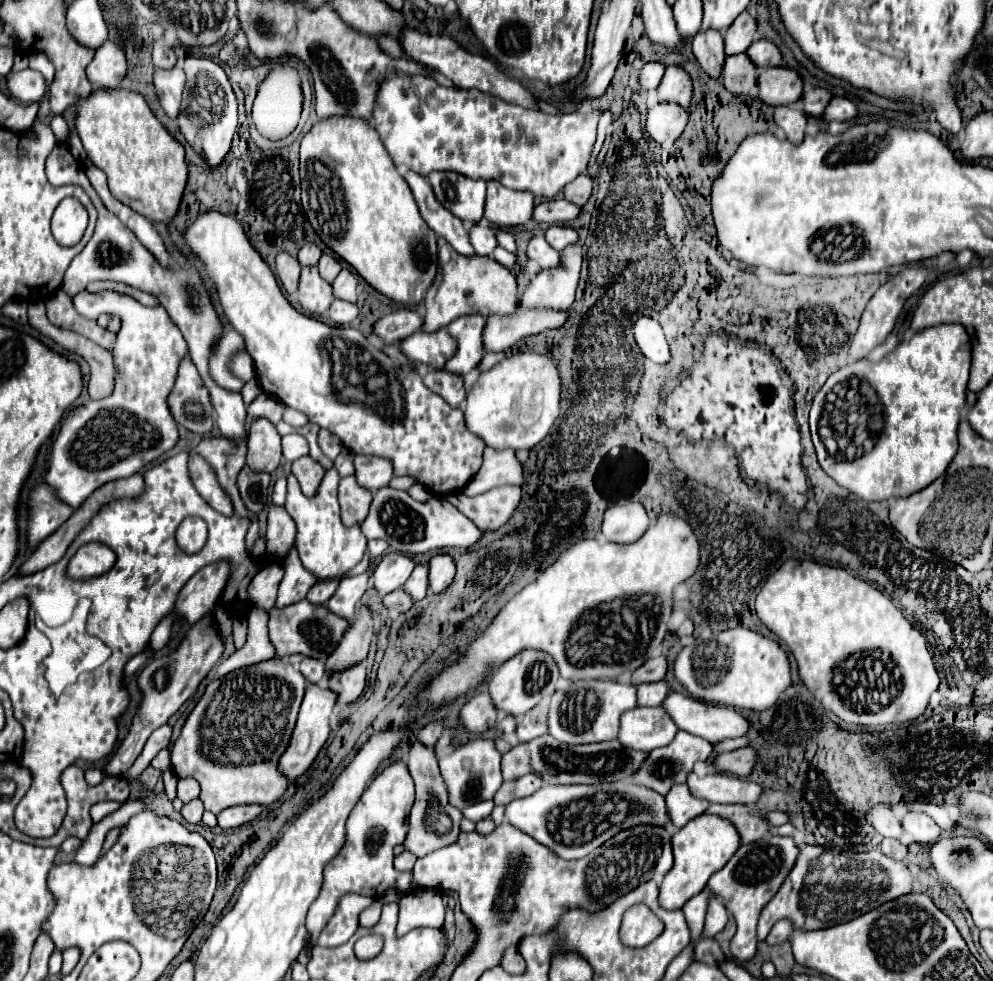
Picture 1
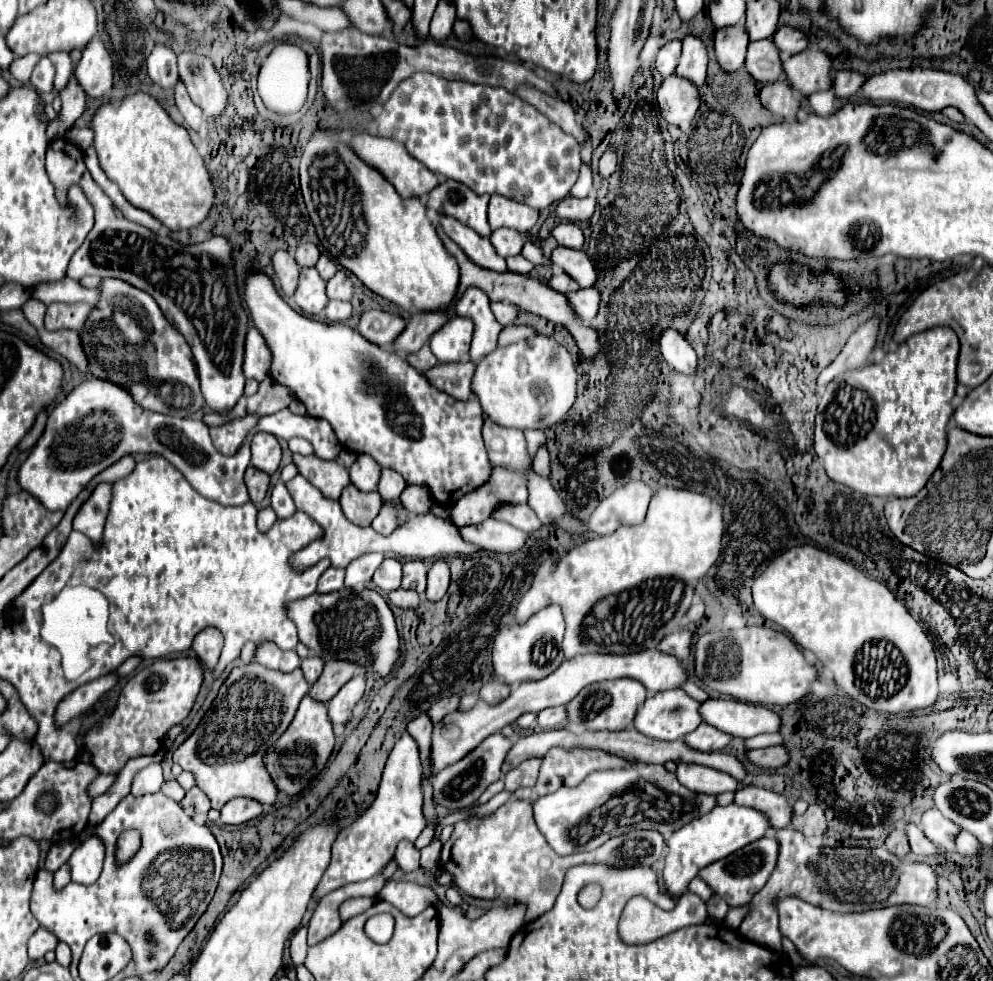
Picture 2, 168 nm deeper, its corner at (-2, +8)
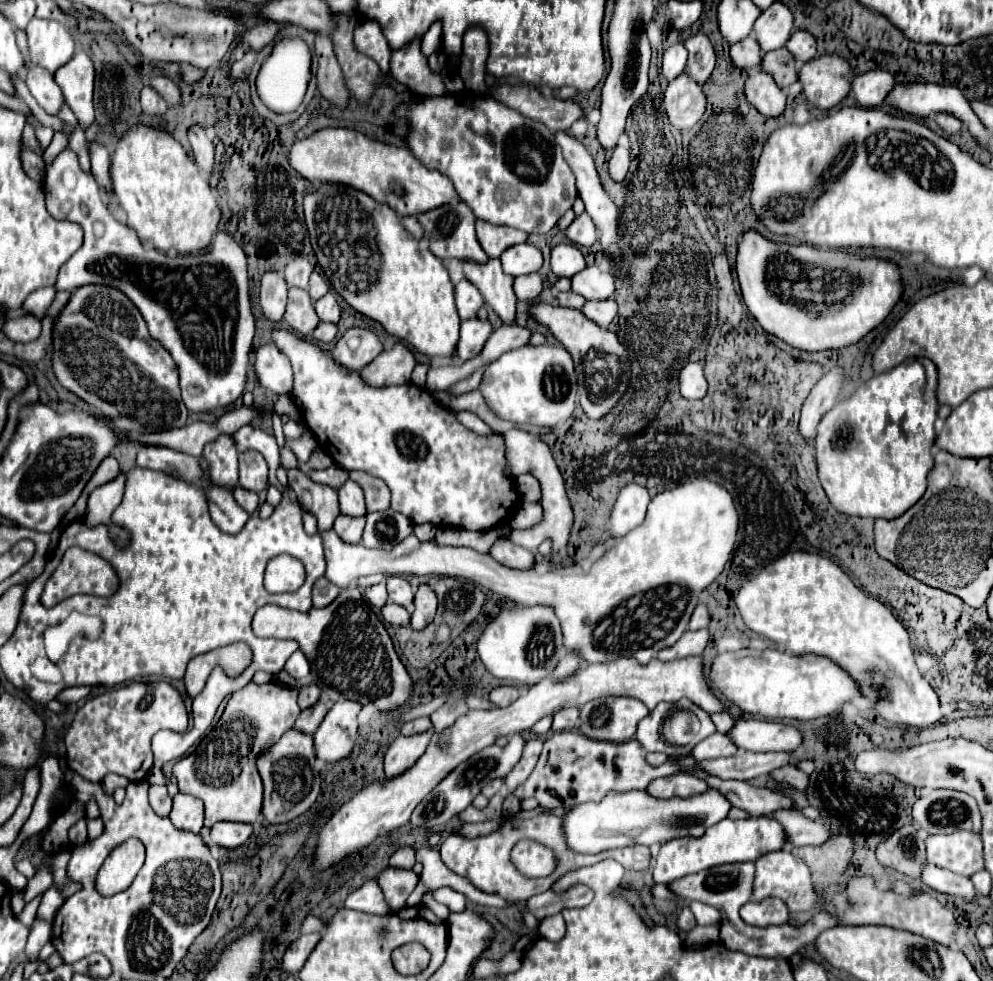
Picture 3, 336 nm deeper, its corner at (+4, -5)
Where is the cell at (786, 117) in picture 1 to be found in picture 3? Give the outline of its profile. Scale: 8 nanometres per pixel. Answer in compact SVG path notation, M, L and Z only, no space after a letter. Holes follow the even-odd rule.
M763 69L749 73L749 77L745 81L745 97L765 117L777 117L785 109L783 91L775 85L775 81L769 73L763 73Z

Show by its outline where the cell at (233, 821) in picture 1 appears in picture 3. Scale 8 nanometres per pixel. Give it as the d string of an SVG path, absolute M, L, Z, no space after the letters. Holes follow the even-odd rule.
M215 823L211 827L211 841L225 849L241 847L253 833L253 827L247 823Z

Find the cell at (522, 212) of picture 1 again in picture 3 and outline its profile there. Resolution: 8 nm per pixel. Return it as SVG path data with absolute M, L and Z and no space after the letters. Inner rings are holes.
M481 219L475 221L475 229L477 229L479 245L483 247L483 251L485 251L489 257L499 257L505 249L527 241L527 233L523 233L523 231L519 231L519 229L489 225L489 223L481 221Z

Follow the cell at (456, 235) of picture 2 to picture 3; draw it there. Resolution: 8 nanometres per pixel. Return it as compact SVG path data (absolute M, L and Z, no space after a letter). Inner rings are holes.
M489 259L479 265L473 261L461 261L465 277L479 289L485 303L501 317L503 325L515 325L517 297L513 291L513 277L503 273L499 259Z

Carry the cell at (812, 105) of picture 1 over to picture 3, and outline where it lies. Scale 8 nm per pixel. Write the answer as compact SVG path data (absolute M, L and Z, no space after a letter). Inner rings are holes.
M873 69L853 79L851 91L861 107L879 107L887 99L887 93L895 85L895 79L885 69Z

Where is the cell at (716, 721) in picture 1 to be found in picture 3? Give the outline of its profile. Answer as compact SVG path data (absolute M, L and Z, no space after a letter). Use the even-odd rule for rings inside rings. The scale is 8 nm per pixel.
M737 721L729 731L733 743L747 751L795 751L803 745L799 729L777 721Z

